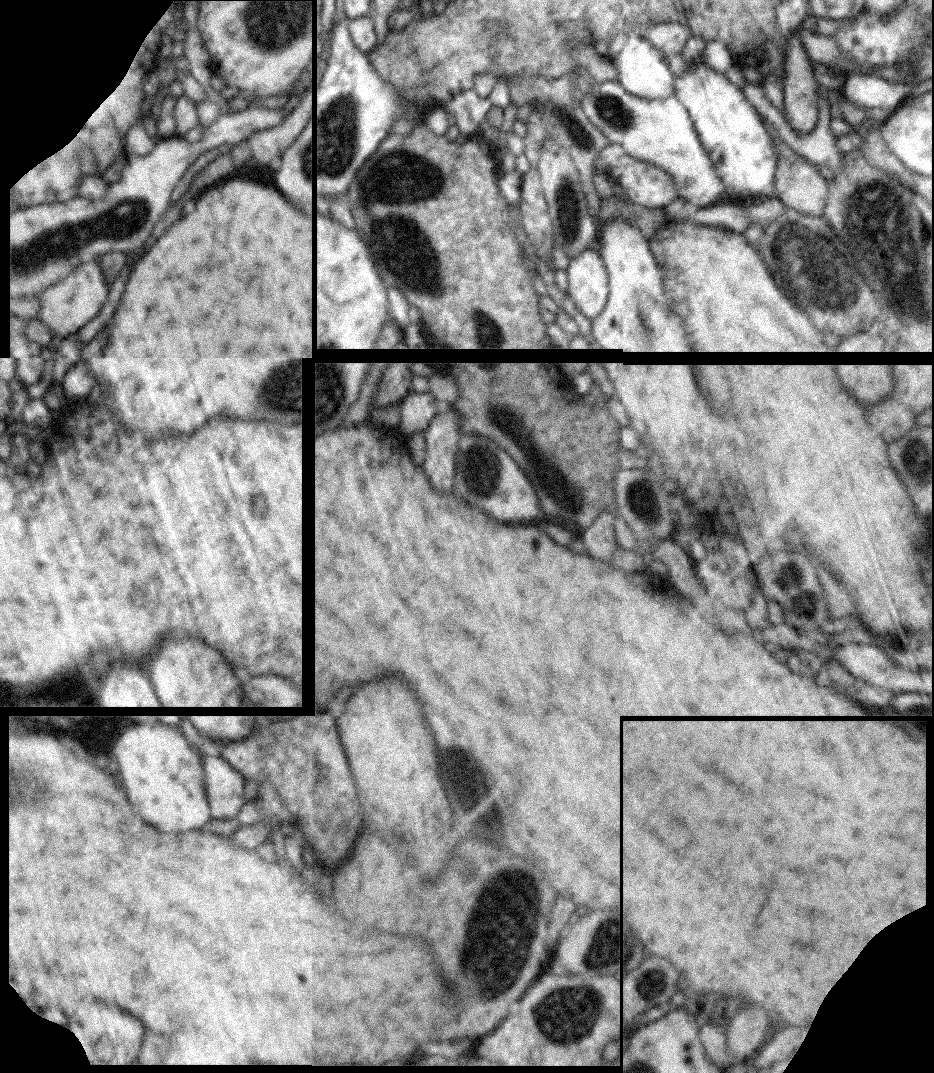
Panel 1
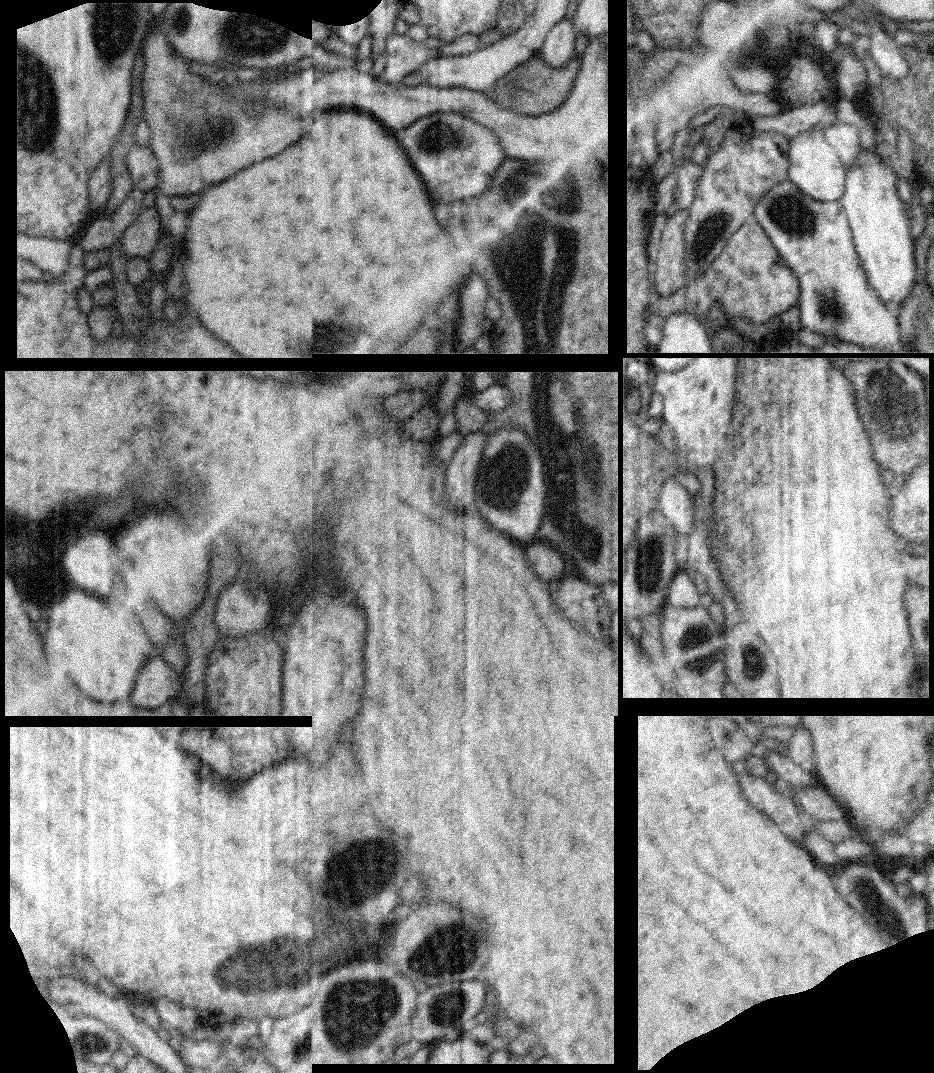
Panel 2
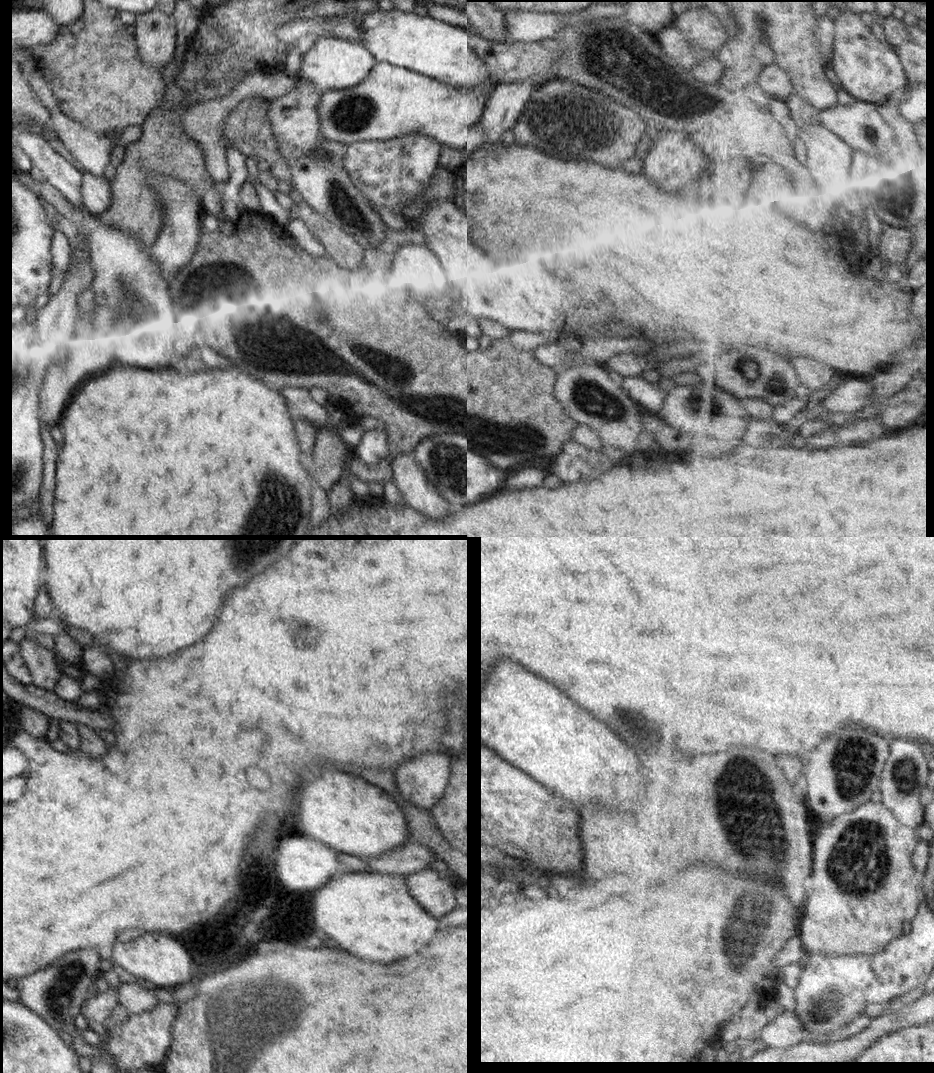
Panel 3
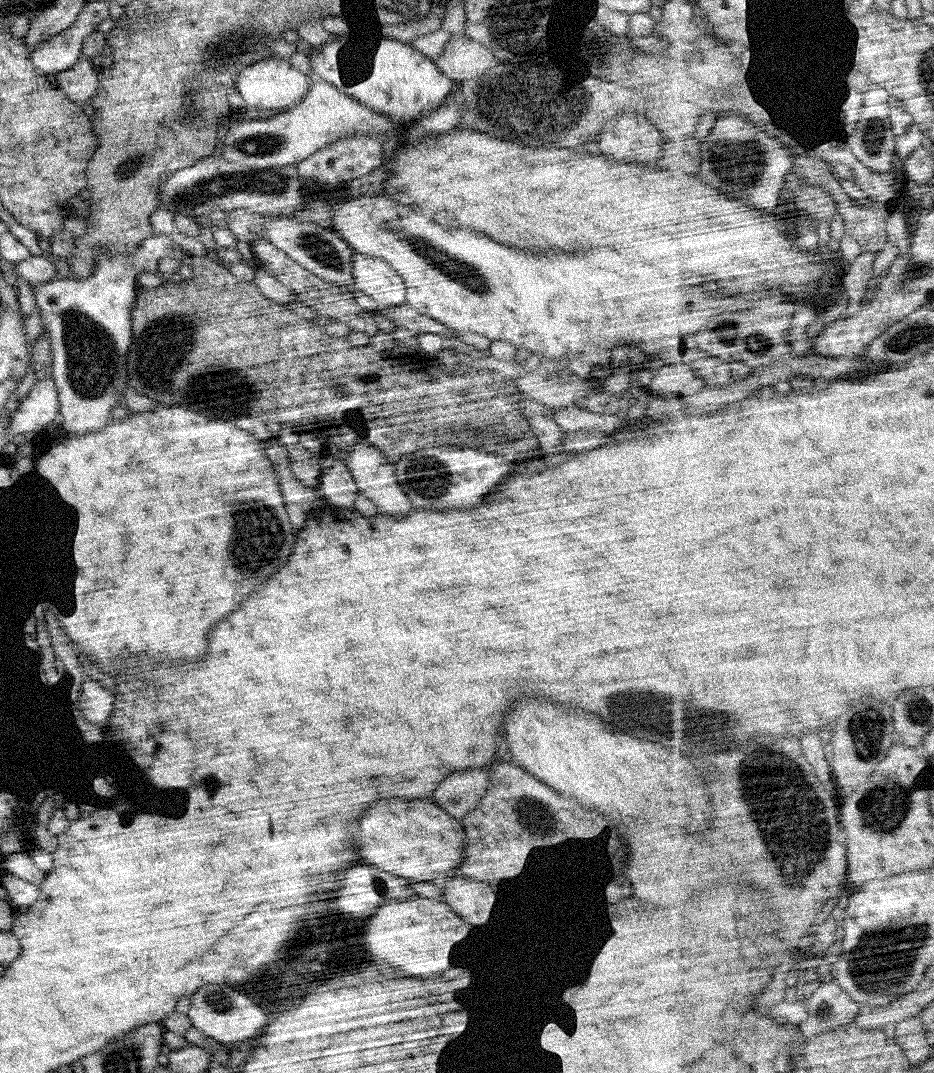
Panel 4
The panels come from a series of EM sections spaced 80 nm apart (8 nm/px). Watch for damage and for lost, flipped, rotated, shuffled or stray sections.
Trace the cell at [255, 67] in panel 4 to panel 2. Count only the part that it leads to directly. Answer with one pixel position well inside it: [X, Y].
[813, 166]

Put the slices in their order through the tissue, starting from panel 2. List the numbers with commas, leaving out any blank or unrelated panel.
2, 3, 1, 4

